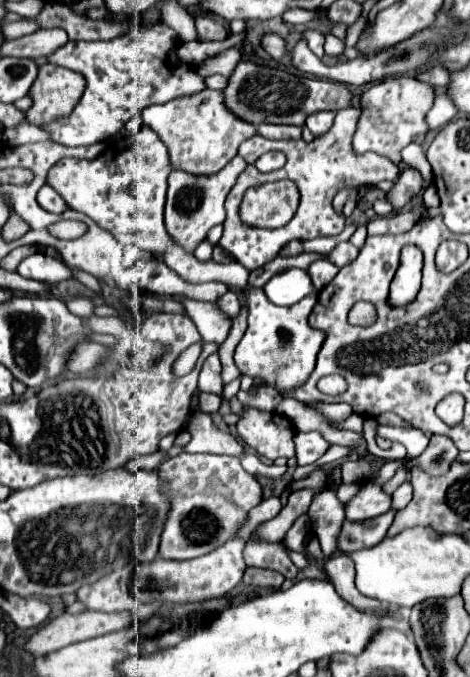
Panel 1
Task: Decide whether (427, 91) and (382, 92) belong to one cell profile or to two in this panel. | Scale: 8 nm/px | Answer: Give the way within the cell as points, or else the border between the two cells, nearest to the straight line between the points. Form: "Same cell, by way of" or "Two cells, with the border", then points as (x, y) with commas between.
Same cell, by way of (417, 98), (383, 104)

